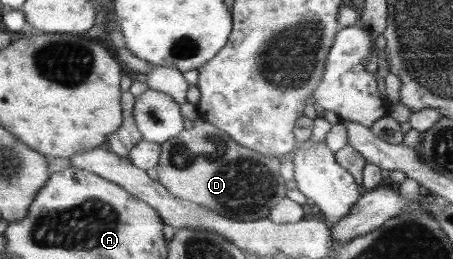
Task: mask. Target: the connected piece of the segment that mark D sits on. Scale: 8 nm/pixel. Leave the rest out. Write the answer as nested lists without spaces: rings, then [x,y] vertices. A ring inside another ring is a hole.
[[[199,117],[193,121],[194,125],[191,129],[183,129],[176,137],[168,139],[168,141],[161,143],[161,152],[159,155],[159,162],[155,167],[158,172],[158,181],[172,194],[183,200],[191,201],[198,204],[200,207],[206,207],[214,213],[218,213],[220,216],[224,216],[234,221],[249,222],[257,219],[268,218],[275,205],[285,196],[285,180],[280,174],[280,164],[284,159],[292,159],[292,152],[288,155],[280,158],[274,156],[267,156],[259,154],[257,151],[244,147],[242,144],[236,143],[225,131],[214,127],[210,122],[207,122],[204,118]]]

